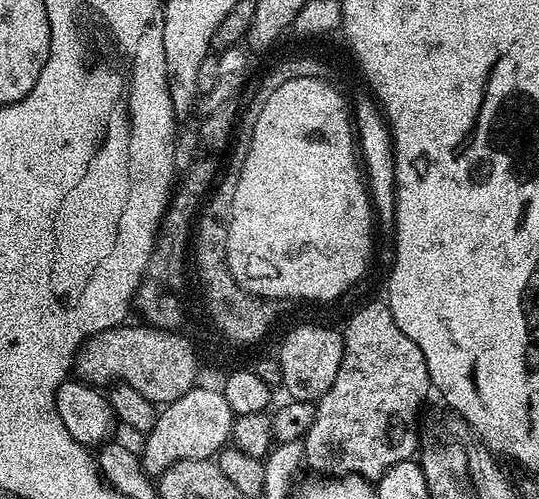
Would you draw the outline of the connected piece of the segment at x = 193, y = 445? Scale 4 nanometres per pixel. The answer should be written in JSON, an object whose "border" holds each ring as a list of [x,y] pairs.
{"border":[[[203,384],[184,392],[175,402],[167,402],[158,410],[154,427],[145,435],[146,454],[141,455],[146,473],[157,476],[180,460],[213,459],[231,441],[230,433],[236,415],[228,408],[221,389],[209,390]]]}

